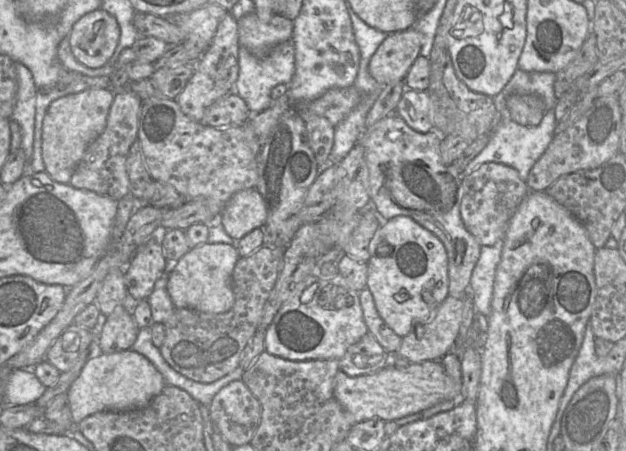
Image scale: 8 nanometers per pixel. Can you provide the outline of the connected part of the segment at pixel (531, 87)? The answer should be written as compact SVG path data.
M517 69L500 93L493 97L498 114L508 117L507 98L512 94L536 94L540 96L546 111L553 109L557 103L554 92L556 73L550 71L523 71Z

